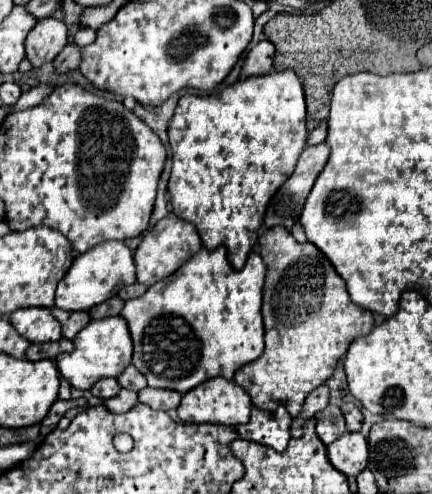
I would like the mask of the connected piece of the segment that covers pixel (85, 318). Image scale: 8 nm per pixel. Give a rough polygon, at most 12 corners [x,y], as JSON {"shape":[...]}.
{"shape":[[54,307],[54,317],[62,323],[62,335],[74,339],[88,325],[88,311],[62,311]]}

